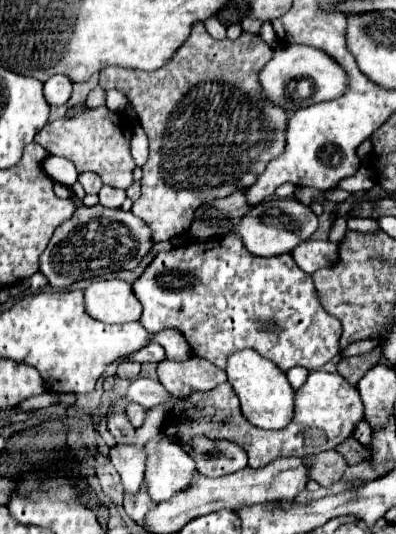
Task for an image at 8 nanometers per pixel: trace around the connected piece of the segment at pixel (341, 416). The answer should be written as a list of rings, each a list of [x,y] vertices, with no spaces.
[[[312,371],[308,375],[308,381],[296,391],[296,415],[292,423],[280,431],[266,431],[250,425],[240,415],[238,397],[234,395],[230,383],[222,383],[210,391],[194,391],[188,397],[188,403],[188,409],[182,409],[176,421],[166,425],[166,435],[176,439],[176,443],[188,453],[192,451],[192,439],[198,435],[208,439],[228,439],[238,443],[248,453],[248,467],[254,469],[264,467],[268,461],[278,457],[304,457],[334,449],[344,439],[348,439],[356,425],[364,419],[364,405],[358,389],[350,385],[342,375],[326,371]]]

